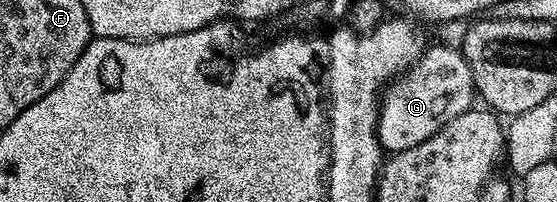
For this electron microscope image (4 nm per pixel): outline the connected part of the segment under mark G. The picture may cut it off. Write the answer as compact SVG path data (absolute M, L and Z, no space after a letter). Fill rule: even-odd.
M430 44L407 72L385 86L377 111L377 138L382 150L389 155L407 151L407 147L419 147L419 143L423 143L423 139L431 139L431 135L435 135L435 131L439 131L444 125L451 123L451 119L459 119L459 115L474 108L474 105L475 90L471 67L460 48L453 46L452 49L449 45Z

